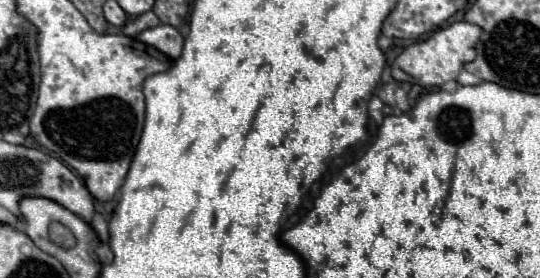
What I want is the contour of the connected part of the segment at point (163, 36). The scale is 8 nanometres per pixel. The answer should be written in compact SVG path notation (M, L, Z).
M159 24L155 28L143 30L137 36L137 40L143 42L143 44L147 44L147 46L157 48L159 52L167 54L173 60L177 60L181 56L181 52L183 52L183 36L179 34L177 28L167 26L167 24Z

